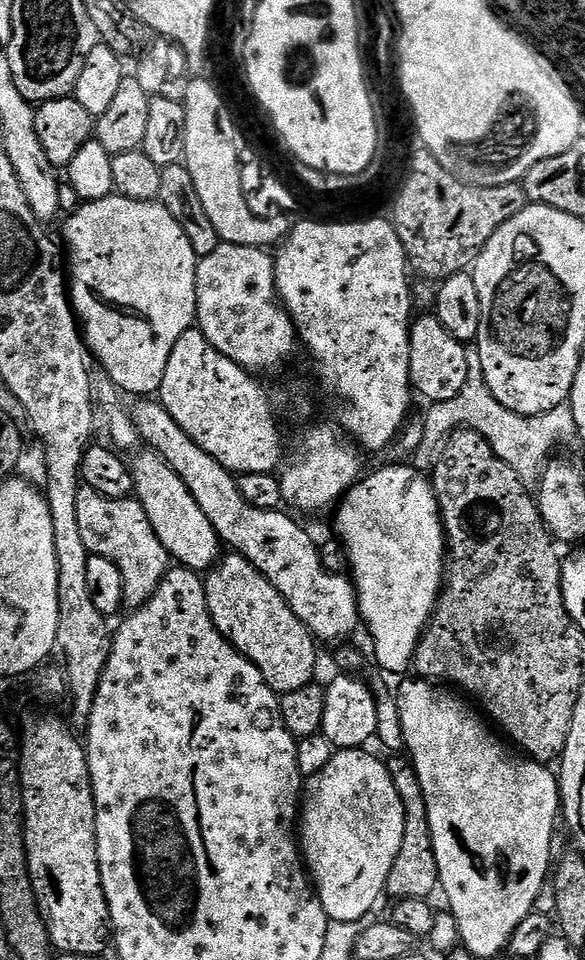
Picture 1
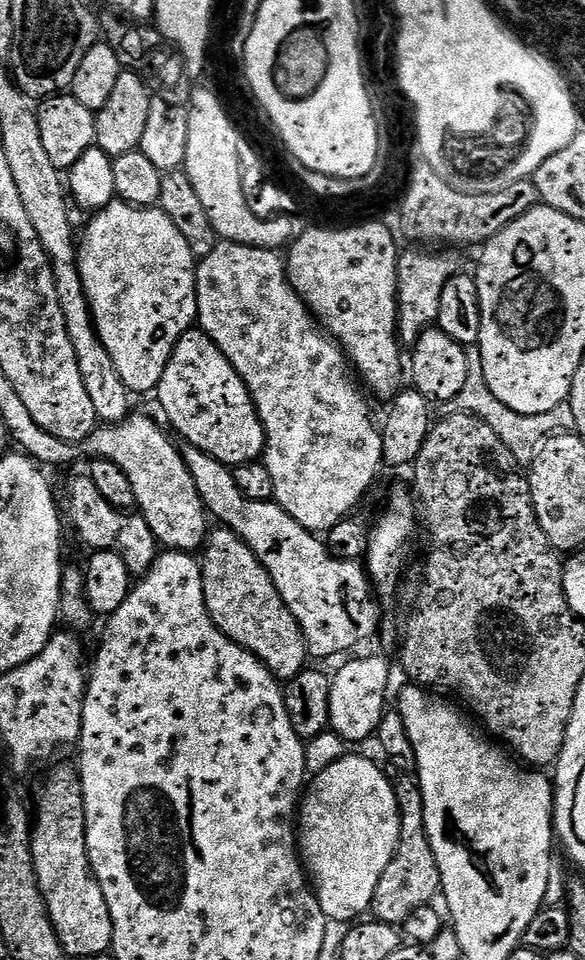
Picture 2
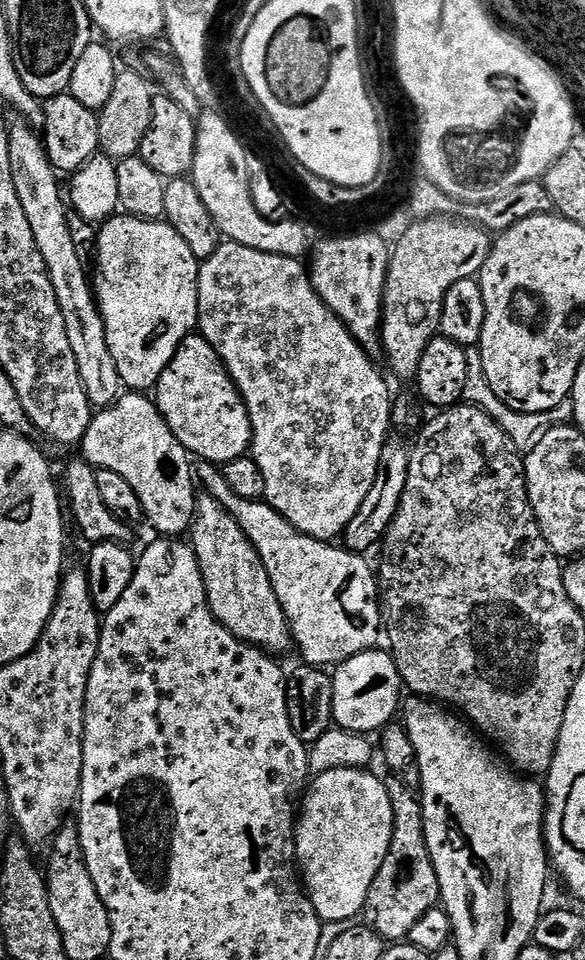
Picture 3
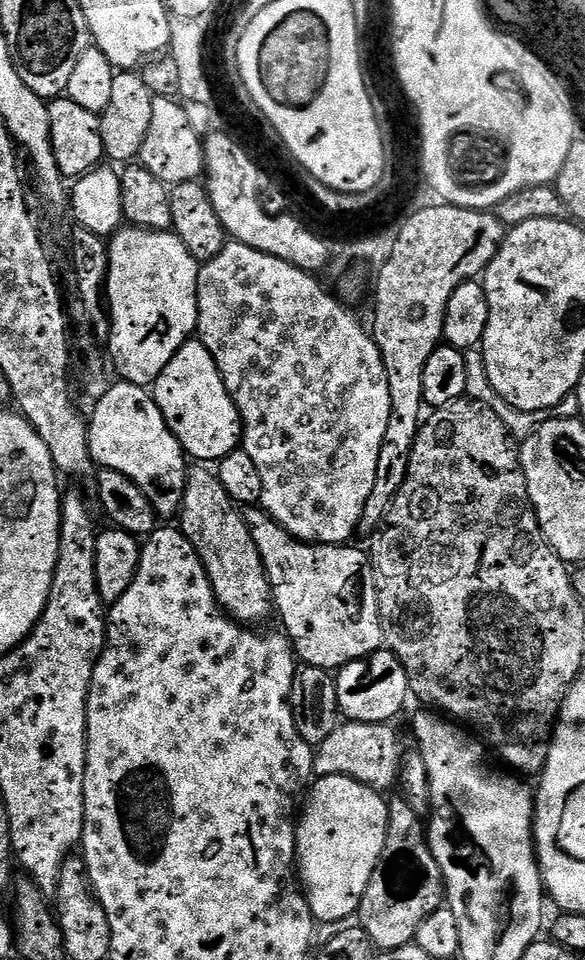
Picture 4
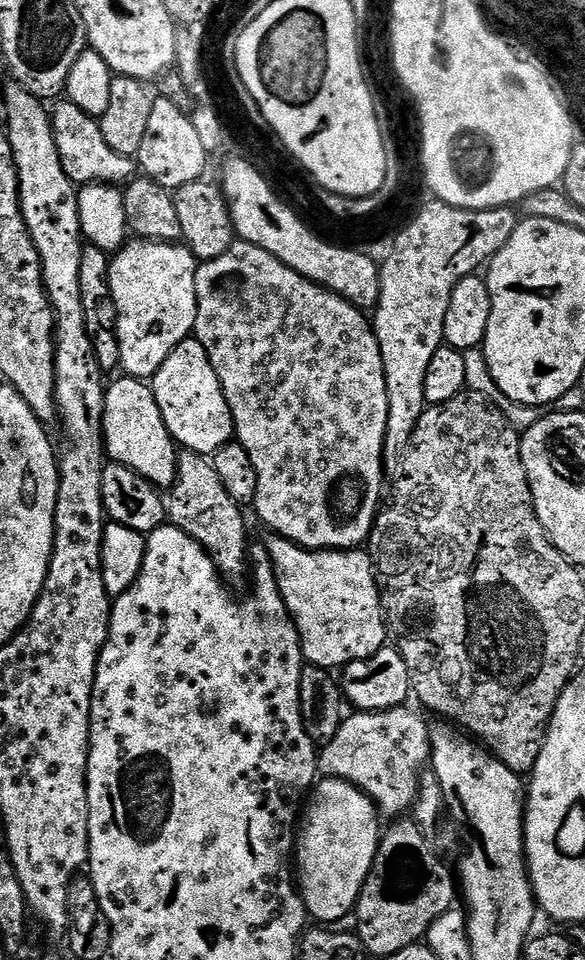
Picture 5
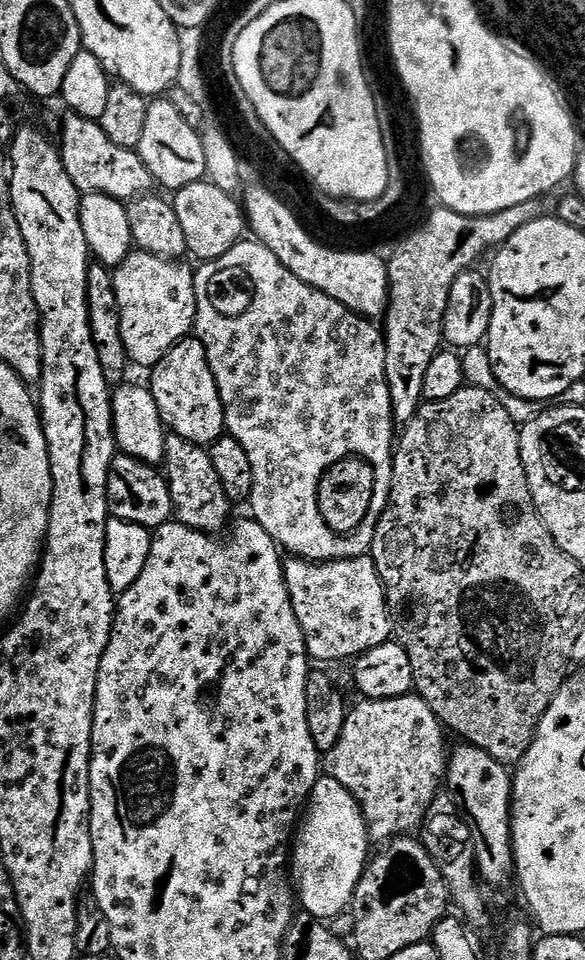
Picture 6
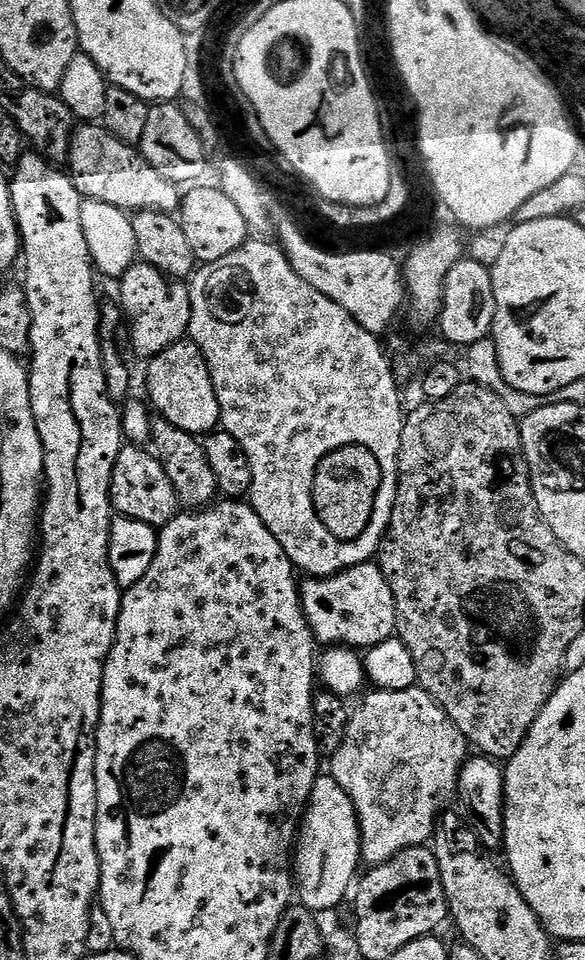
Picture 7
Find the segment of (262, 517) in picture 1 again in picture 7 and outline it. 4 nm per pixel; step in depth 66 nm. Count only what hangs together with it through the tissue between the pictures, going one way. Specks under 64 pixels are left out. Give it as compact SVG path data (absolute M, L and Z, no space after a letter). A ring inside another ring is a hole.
M379 563L359 564L333 576L305 579L300 584L300 601L312 635L321 645L367 650L396 636L394 594Z

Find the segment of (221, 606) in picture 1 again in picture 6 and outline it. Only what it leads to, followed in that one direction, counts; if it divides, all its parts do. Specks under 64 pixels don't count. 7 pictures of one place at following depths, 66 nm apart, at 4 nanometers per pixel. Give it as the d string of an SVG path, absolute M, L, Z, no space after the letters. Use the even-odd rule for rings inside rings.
M172 433L166 434L165 456L162 468L168 478L173 517L179 524L191 529L215 535L229 525L232 502L226 498L226 492L215 473L207 449L200 444Z

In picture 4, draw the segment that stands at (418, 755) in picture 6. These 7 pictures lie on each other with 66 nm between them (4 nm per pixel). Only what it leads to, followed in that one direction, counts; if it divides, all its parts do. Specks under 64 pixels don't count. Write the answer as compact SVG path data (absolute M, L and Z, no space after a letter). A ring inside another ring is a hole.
M353 720L342 722L326 738L326 742L315 745L312 771L317 777L349 776L377 790L385 790L400 778L401 763L406 751L400 745L400 736L392 729L391 723L367 724Z

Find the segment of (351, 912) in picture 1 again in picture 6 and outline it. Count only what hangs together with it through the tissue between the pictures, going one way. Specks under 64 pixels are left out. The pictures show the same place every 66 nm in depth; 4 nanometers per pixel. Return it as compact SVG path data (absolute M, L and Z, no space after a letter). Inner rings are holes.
M321 775L308 798L306 811L294 836L294 880L303 911L321 922L332 921L349 911L354 890L370 859L368 844L368 823L364 820L360 803L346 786Z

